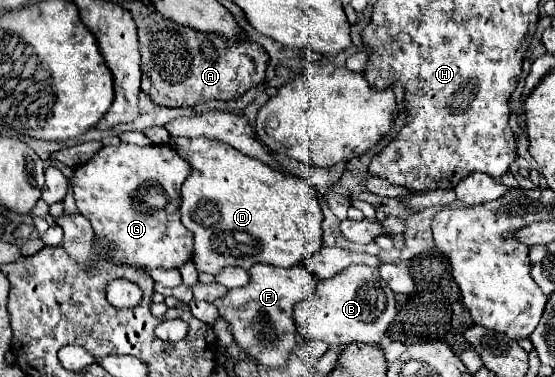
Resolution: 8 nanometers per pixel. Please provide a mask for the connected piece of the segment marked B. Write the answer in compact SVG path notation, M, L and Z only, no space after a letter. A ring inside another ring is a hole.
M366 266L346 268L340 276L320 280L314 296L296 306L294 320L298 332L308 340L322 340L330 346L346 346L350 342L364 342L380 346L386 338L388 326L396 316L396 300L386 282L378 276L378 270Z

